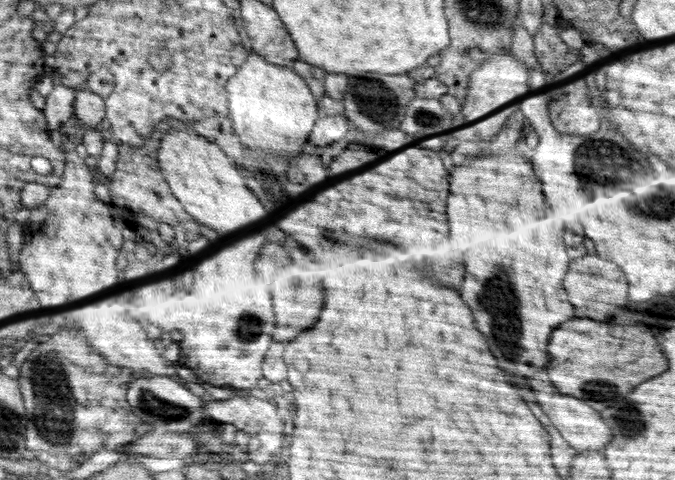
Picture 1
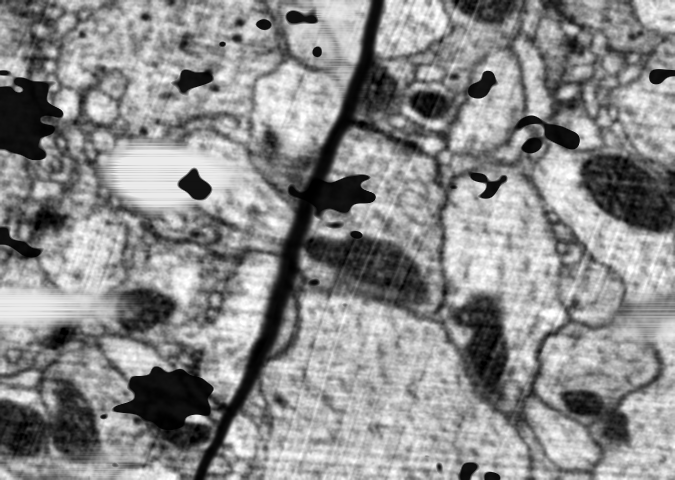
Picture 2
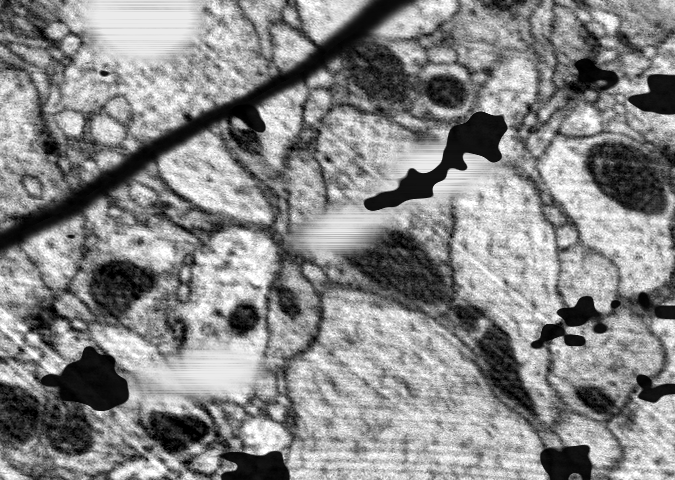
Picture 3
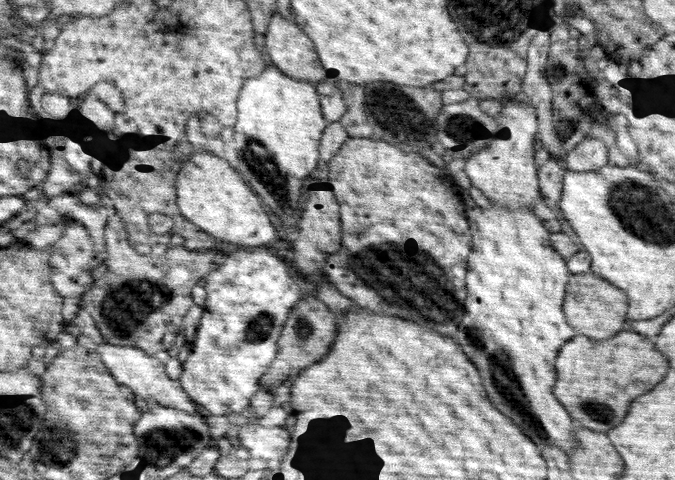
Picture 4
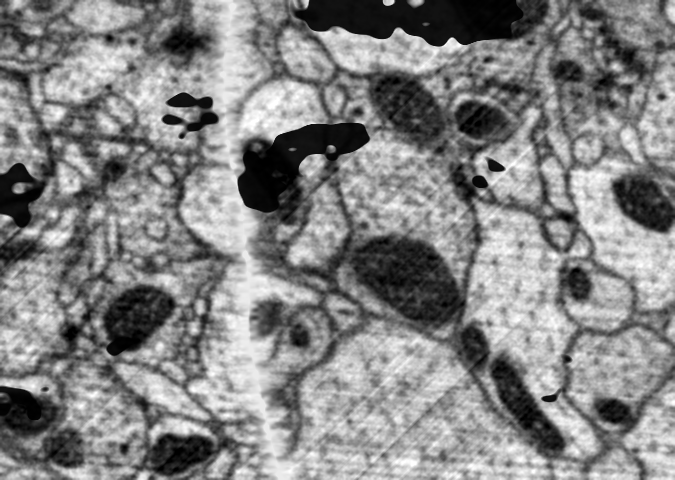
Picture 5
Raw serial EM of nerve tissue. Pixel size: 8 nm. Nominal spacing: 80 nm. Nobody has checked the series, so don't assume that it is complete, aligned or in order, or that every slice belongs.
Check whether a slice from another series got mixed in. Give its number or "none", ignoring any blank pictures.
none

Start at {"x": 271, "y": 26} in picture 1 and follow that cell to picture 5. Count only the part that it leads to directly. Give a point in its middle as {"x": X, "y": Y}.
{"x": 305, "y": 57}

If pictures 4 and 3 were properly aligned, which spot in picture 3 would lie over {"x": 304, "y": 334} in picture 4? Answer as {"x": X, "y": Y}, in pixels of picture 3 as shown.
{"x": 294, "y": 319}

